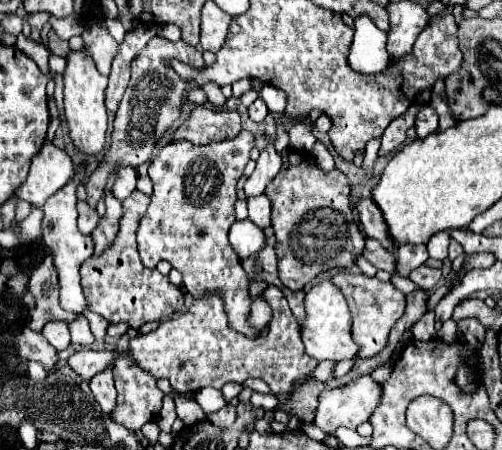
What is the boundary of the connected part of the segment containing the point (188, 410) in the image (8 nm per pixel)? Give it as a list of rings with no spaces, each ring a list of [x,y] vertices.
[[[176,395],[174,403],[176,403],[178,419],[182,419],[184,425],[194,425],[194,423],[200,423],[202,419],[206,419],[206,413],[200,409],[200,405],[194,399],[188,399],[184,395]]]

